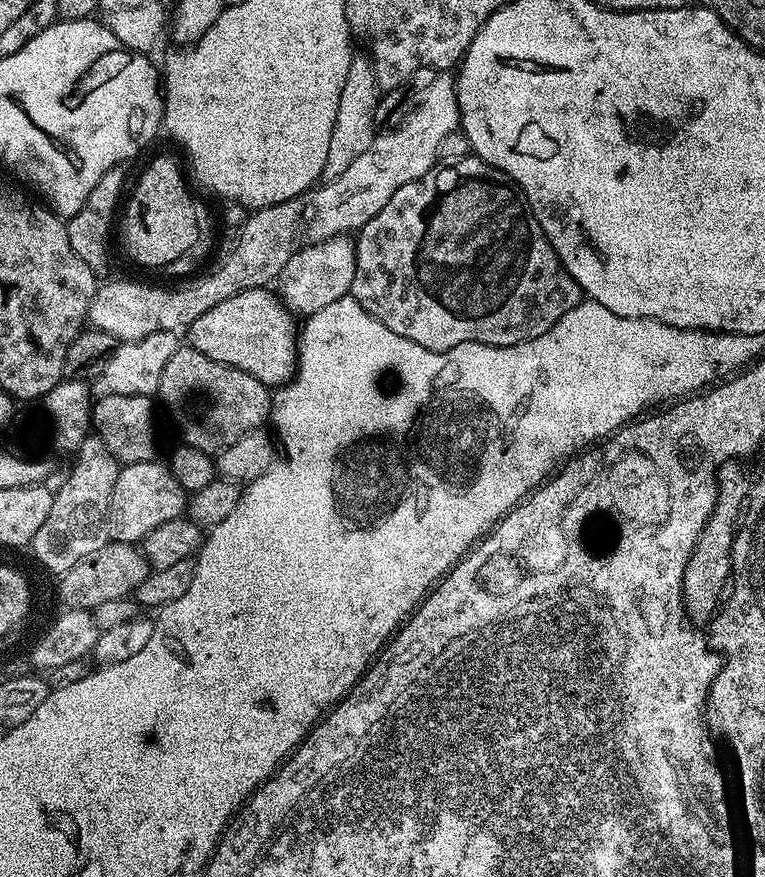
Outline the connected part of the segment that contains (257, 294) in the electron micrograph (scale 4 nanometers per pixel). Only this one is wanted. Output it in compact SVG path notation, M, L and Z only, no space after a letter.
M255 288L234 294L226 302L206 310L186 329L187 343L206 358L248 372L269 386L283 386L296 374L298 320L283 300L268 288Z

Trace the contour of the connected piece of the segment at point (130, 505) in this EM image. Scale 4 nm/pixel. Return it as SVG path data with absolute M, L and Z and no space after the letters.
M147 460L125 464L114 482L108 507L108 539L117 544L139 545L150 532L163 523L183 517L186 512L186 493L174 478L167 463Z

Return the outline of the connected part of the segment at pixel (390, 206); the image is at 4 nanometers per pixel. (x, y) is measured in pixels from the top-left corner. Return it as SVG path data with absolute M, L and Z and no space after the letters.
M475 154L462 158L462 162L454 162L454 166L440 164L431 168L422 178L414 182L406 182L406 186L402 186L398 194L394 194L394 198L390 198L390 202L386 202L386 206L382 206L382 210L378 210L378 214L374 214L374 218L370 218L370 222L366 222L364 227L359 229L354 243L356 269L350 293L352 297L371 316L378 318L378 322L394 330L394 334L402 334L402 338L410 338L410 342L416 342L418 346L426 346L426 350L433 353L445 352L454 346L463 344L489 344L495 348L505 348L539 336L544 337L546 330L550 330L550 326L554 326L554 322L558 322L562 314L574 310L574 306L582 303L582 293L578 282L574 282L572 275L562 266L542 226L538 226L528 205L528 199L524 196L524 191L502 170L490 166L485 160L479 160Z

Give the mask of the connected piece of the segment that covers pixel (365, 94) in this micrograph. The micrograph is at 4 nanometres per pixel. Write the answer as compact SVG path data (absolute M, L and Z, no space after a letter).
M366 56L353 57L350 70L344 76L341 97L336 104L334 129L328 133L326 162L323 165L325 181L338 178L376 140L378 129L374 113L381 95L371 59Z

